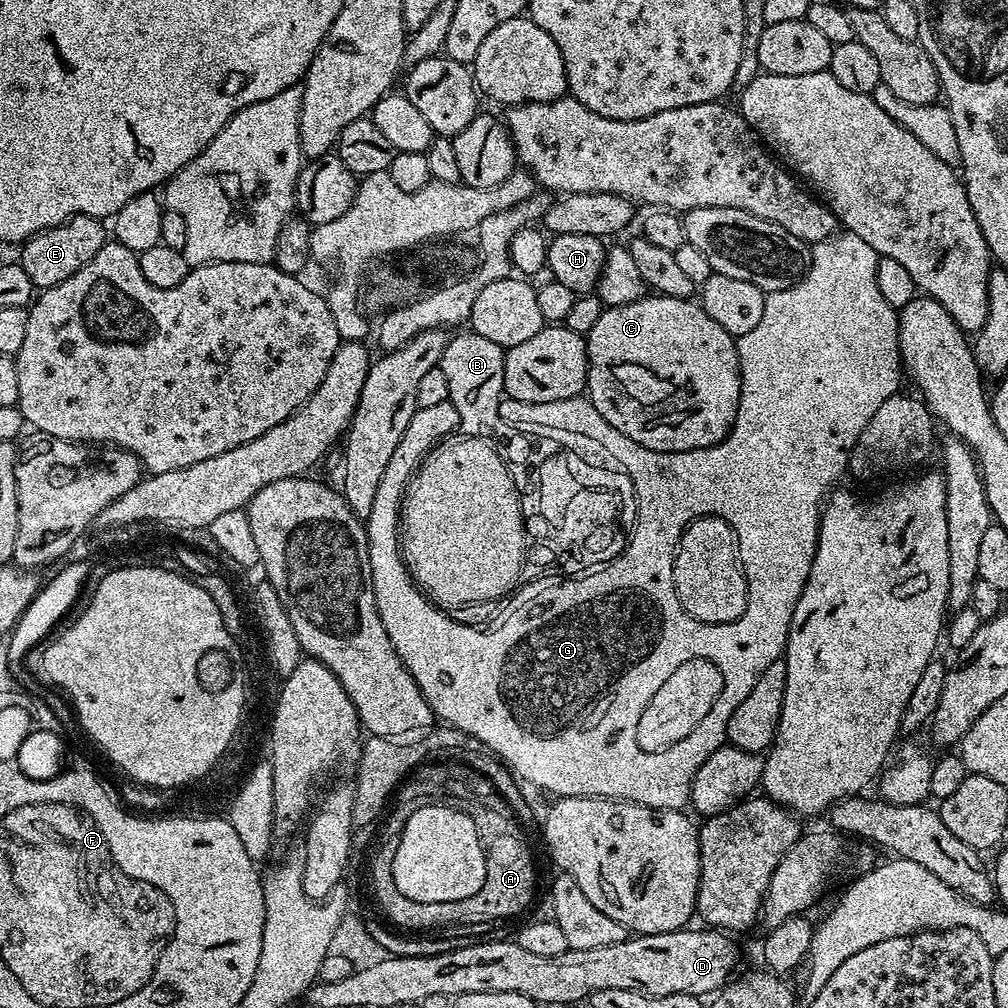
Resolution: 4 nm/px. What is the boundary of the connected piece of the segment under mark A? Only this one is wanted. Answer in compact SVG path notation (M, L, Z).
M496 806L474 810L472 821L486 856L486 878L482 882L482 890L478 890L478 894L470 894L470 898L462 898L458 902L440 902L440 908L432 908L432 902L408 904L410 898L401 894L394 884L370 884L381 910L388 915L386 920L389 925L408 934L424 934L428 932L424 924L431 924L434 930L447 930L453 925L472 923L495 925L498 920L508 920L519 912L527 913L531 909L538 896L536 864L532 861L532 852L524 837L525 829L507 811L499 812Z

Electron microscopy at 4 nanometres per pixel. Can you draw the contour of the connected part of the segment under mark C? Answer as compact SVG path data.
M646 294L638 302L630 302L626 306L605 307L594 330L588 332L586 343L588 346L587 399L591 400L598 414L602 414L606 422L610 422L610 426L622 430L626 438L634 438L638 446L646 446L650 450L659 452L685 452L720 444L730 434L740 405L740 359L736 349L736 340L729 332L722 330L722 326L718 326L718 322L714 322L714 318L710 318L699 303L691 299L683 300L659 294Z

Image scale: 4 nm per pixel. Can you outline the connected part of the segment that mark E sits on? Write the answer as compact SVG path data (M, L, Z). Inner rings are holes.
M71 216L66 222L62 222L53 228L42 230L34 234L23 244L19 245L18 262L22 270L26 270L33 289L43 290L58 286L58 282L66 282L70 274L78 274L102 246L109 243L110 232L103 219L94 216Z

